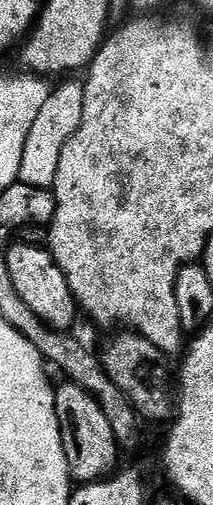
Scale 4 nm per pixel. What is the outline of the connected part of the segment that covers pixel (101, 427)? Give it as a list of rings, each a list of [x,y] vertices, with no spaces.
[[[69,380],[63,383],[62,387],[59,385],[54,391],[54,403],[71,479],[75,483],[85,484],[111,477],[119,469],[120,444],[112,432],[112,424],[108,424],[108,416],[104,416],[104,408],[100,408],[98,401],[84,388]]]

